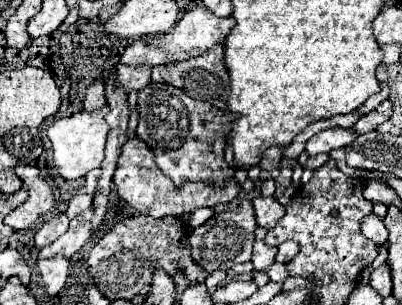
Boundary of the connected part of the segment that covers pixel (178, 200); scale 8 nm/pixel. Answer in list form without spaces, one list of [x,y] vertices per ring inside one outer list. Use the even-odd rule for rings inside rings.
[[[127,139],[127,143],[121,149],[121,157],[117,163],[117,171],[113,175],[113,183],[117,185],[117,193],[123,201],[127,201],[135,211],[143,213],[143,215],[151,215],[155,219],[167,217],[167,215],[181,215],[187,211],[195,211],[197,207],[213,207],[217,203],[229,203],[237,197],[237,193],[241,191],[241,187],[231,179],[227,187],[209,187],[203,183],[189,183],[189,185],[181,185],[175,187],[163,173],[161,169],[155,165],[153,161],[153,153],[149,151],[149,147],[139,139]]]

